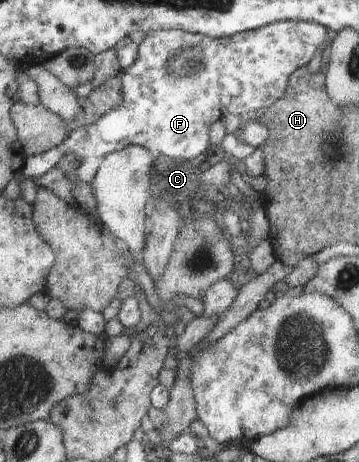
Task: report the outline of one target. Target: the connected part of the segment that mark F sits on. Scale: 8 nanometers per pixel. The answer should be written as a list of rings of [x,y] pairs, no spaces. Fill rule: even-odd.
[[[283,20],[271,25],[260,27],[253,31],[236,33],[228,38],[212,38],[203,34],[186,32],[183,30],[161,30],[146,33],[144,40],[138,45],[135,63],[121,73],[122,90],[124,95],[121,107],[110,111],[91,125],[73,125],[67,139],[39,155],[26,157],[25,167],[21,169],[22,177],[37,178],[58,163],[63,157],[77,160],[91,159],[91,157],[105,157],[124,150],[129,146],[143,146],[155,154],[173,159],[195,159],[209,153],[211,145],[211,126],[222,120],[225,115],[251,115],[255,111],[270,108],[276,101],[283,98],[288,90],[288,81],[297,70],[309,65],[319,49],[326,49],[331,45],[336,33],[329,33],[328,28],[321,24],[307,20]],[[183,49],[193,49],[193,53],[201,51],[201,65],[203,67],[195,73],[181,76],[173,71],[170,57]]]

